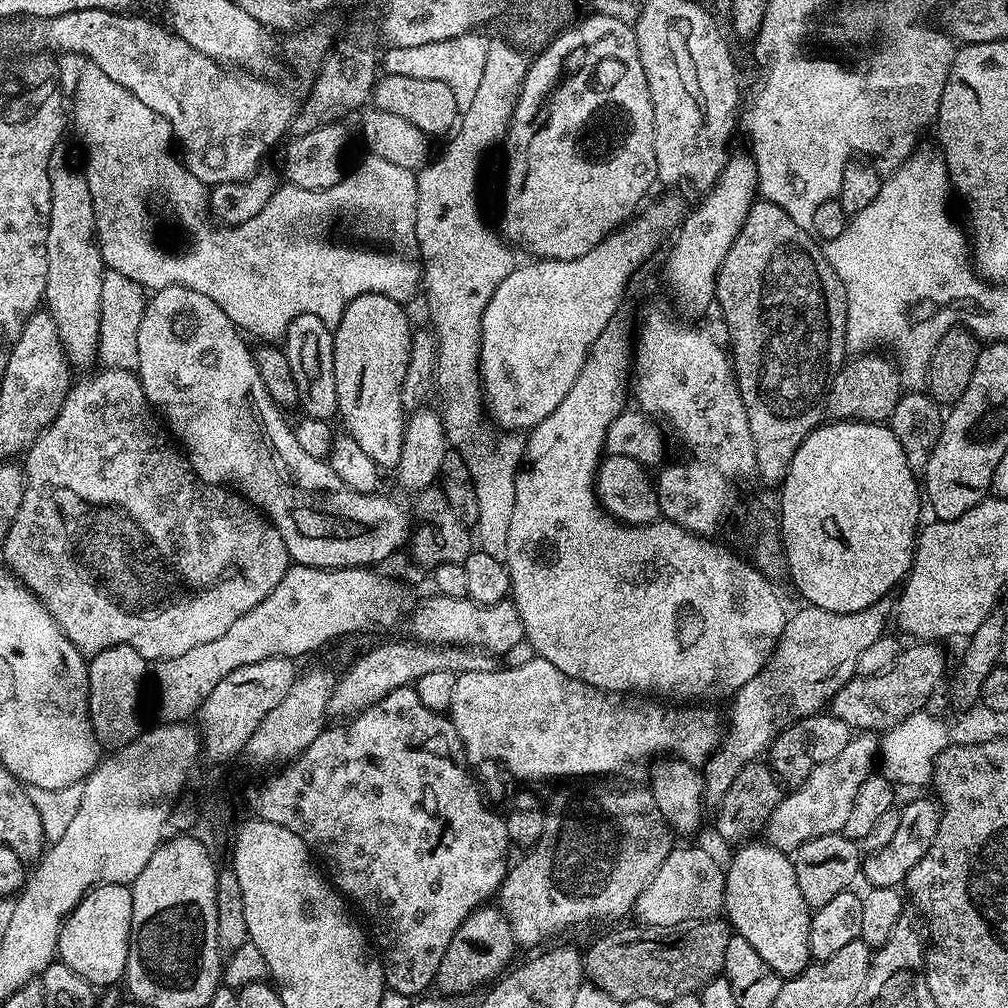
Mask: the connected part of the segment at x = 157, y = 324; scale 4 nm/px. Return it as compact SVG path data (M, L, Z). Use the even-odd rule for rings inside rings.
M170 286L159 288L147 301L138 327L139 362L136 373L140 377L140 384L149 403L157 409L162 408L165 425L169 428L171 435L181 444L185 455L188 457L188 464L198 474L200 480L206 481L207 484L230 487L248 500L249 503L259 508L282 535L288 555L295 563L305 564L311 568L367 568L378 565L384 558L389 558L390 554L401 551L410 536L409 509L407 512L398 499L386 494L382 495L382 492L367 494L350 490L325 459L318 460L302 449L295 438L291 425L284 420L283 411L270 398L265 383L262 382L261 375L258 374L252 356L253 351L251 347L246 346L243 339L245 340L245 337L236 325L230 322L220 306L215 305L210 298L203 296L203 294L190 290L189 287Z

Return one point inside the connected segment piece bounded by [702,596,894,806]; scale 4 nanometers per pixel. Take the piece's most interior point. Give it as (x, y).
(816, 654)

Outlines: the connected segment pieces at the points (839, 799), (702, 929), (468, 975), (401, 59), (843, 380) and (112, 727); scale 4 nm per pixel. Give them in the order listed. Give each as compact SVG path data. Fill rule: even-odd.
M856 732L842 754L830 758L830 762L822 762L822 766L814 766L810 778L793 787L789 796L788 793L781 795L766 825L767 843L779 852L792 854L814 838L843 833L850 806L854 806L854 797L858 795L858 786L873 775L874 761L880 754L880 742L881 737L877 733Z
M727 919L698 920L673 928L635 927L624 928L621 932L612 932L609 936L602 937L583 953L585 979L622 1004L634 997L651 998L661 1004L667 1004L674 998L693 995L723 973L726 942L730 942L734 934Z
M481 906L474 909L462 926L454 930L454 938L450 938L450 946L446 946L446 954L442 954L442 962L436 971L435 987L443 995L463 997L468 994L464 992L474 991L479 984L487 985L495 981L509 967L512 948L512 931L499 907Z
M478 30L459 35L456 39L440 43L426 43L422 46L387 47L380 58L381 69L392 75L408 76L426 80L440 80L452 89L460 112L470 108L478 92L479 79L486 63L486 53L491 37Z
M860 354L849 359L838 370L828 391L826 412L833 421L863 420L870 424L891 421L894 406L902 395L900 369L880 354ZM892 363L892 364L891 364Z
M129 644L110 646L87 661L88 716L96 739L105 749L115 750L140 737L140 699L144 696L144 679L149 679L150 664Z

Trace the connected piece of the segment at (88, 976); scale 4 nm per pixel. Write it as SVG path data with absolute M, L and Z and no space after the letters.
M97 884L91 892L87 892L86 895L80 899L76 909L70 913L64 920L64 924L60 927L60 947L58 949L59 959L66 966L70 966L70 970L74 970L84 980L88 981L93 986L99 986L99 984L108 984L104 986L112 986L112 983L117 979L118 981L123 977L124 968L128 964L128 939L130 938L130 926L132 925L132 889L126 884Z

